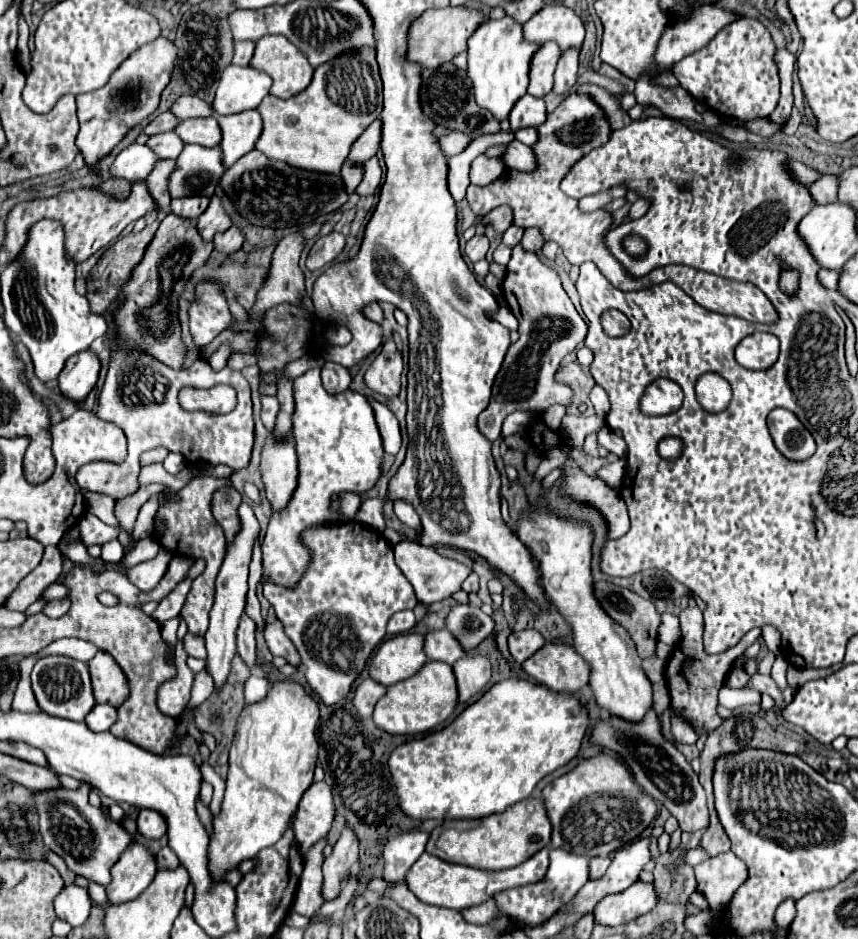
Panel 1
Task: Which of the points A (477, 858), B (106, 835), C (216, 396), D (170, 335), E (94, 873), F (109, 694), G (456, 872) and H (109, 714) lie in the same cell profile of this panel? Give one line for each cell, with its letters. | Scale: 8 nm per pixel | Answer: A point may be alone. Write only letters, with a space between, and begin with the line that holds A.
A
B E
C
D
F
G
H

